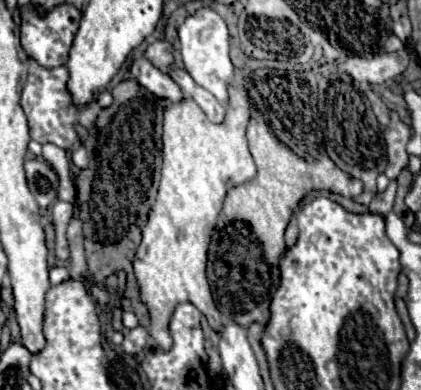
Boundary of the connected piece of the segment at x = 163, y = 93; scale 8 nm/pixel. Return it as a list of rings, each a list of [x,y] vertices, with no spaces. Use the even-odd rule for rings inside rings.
[[[138,58],[132,62],[132,76],[144,86],[148,88],[152,94],[166,98],[170,102],[180,102],[184,98],[180,86],[168,76],[164,74],[160,68],[156,68],[148,58]]]

